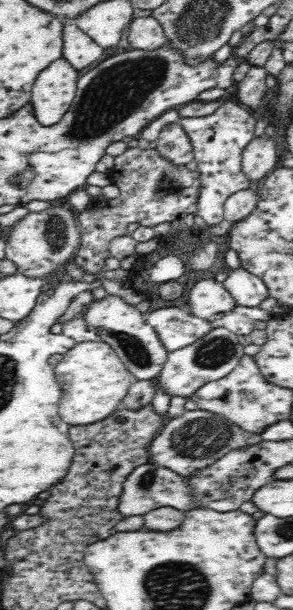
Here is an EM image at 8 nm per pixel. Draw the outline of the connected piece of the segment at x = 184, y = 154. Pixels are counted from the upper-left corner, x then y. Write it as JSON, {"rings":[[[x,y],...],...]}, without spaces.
{"rings":[[[179,122],[165,125],[155,141],[161,156],[175,164],[193,164],[193,145]]]}

